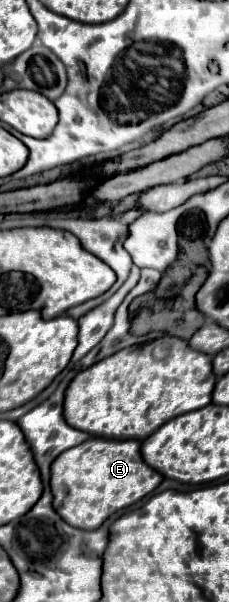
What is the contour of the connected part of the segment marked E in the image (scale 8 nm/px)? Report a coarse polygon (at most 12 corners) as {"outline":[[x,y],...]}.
{"outline":[[88,438],[52,462],[52,504],[92,530],[162,476],[138,440]]}

